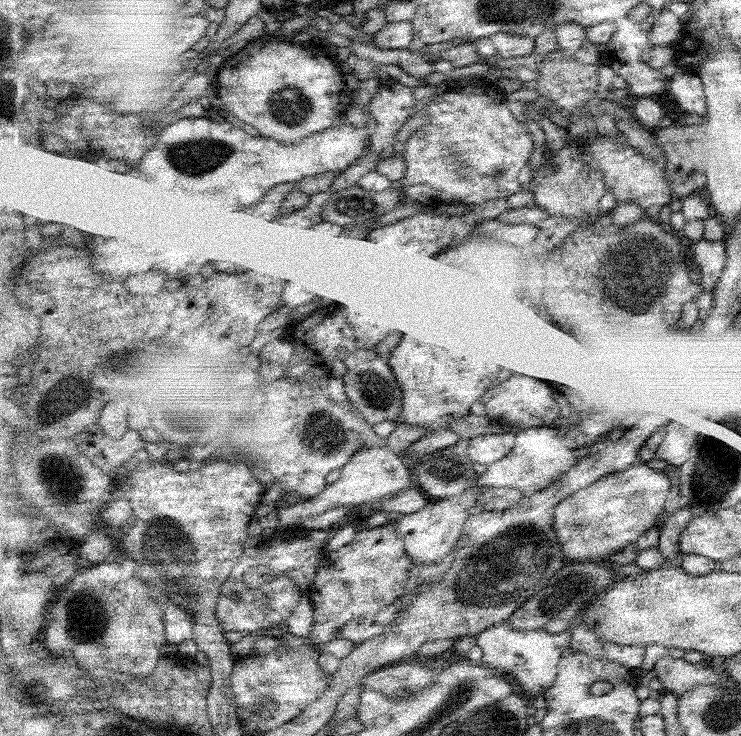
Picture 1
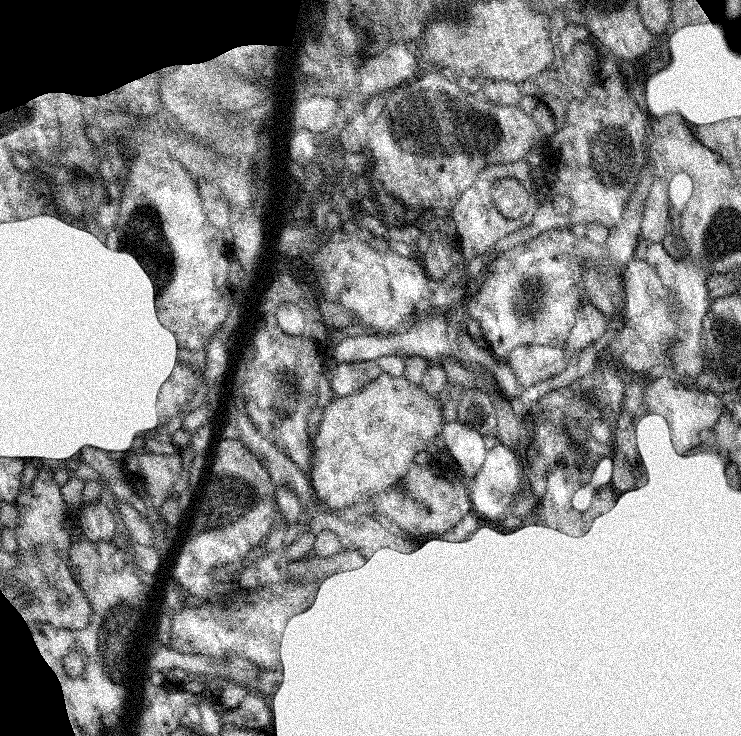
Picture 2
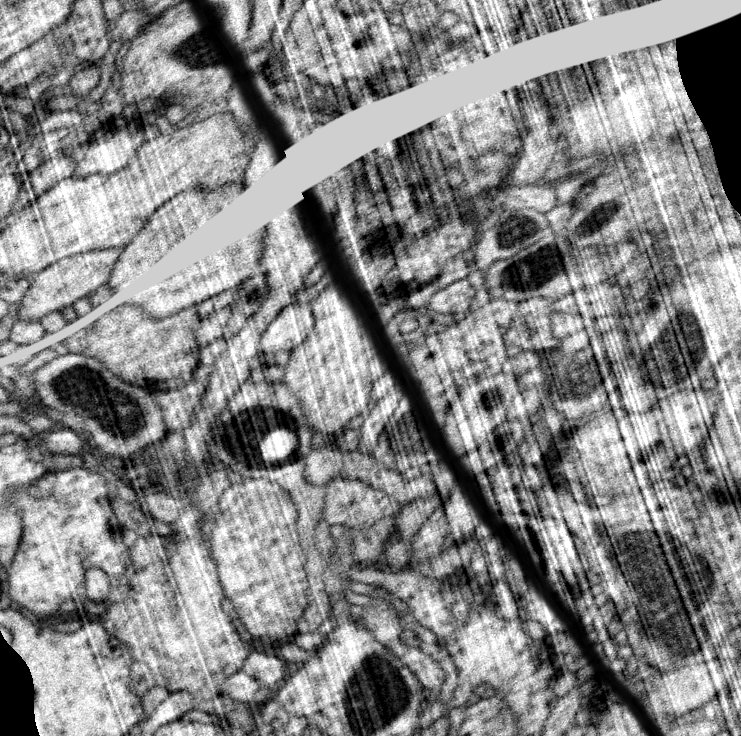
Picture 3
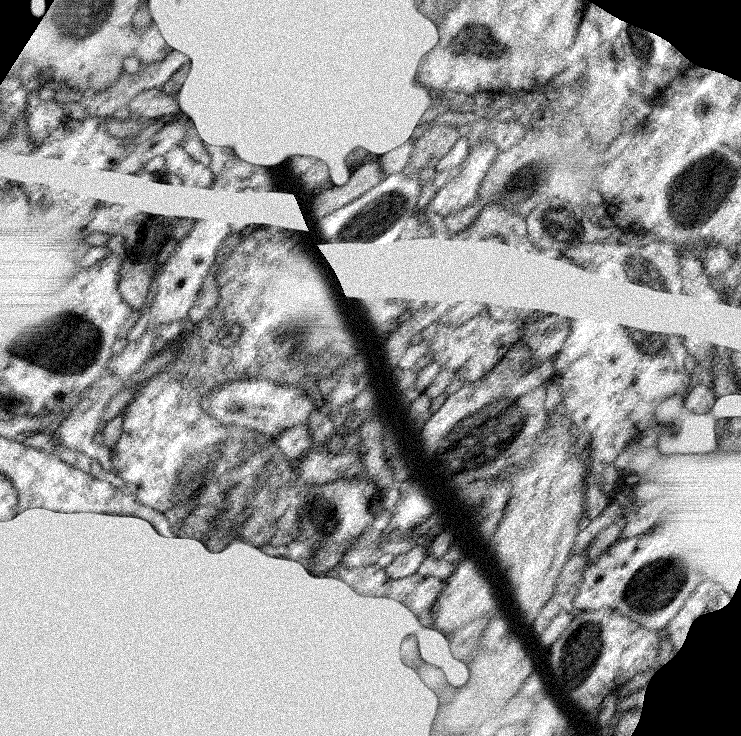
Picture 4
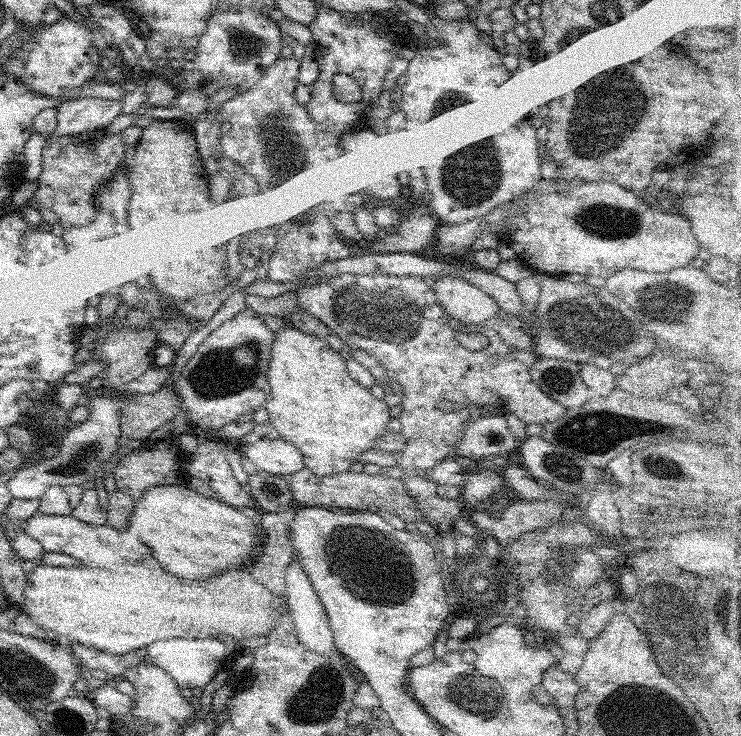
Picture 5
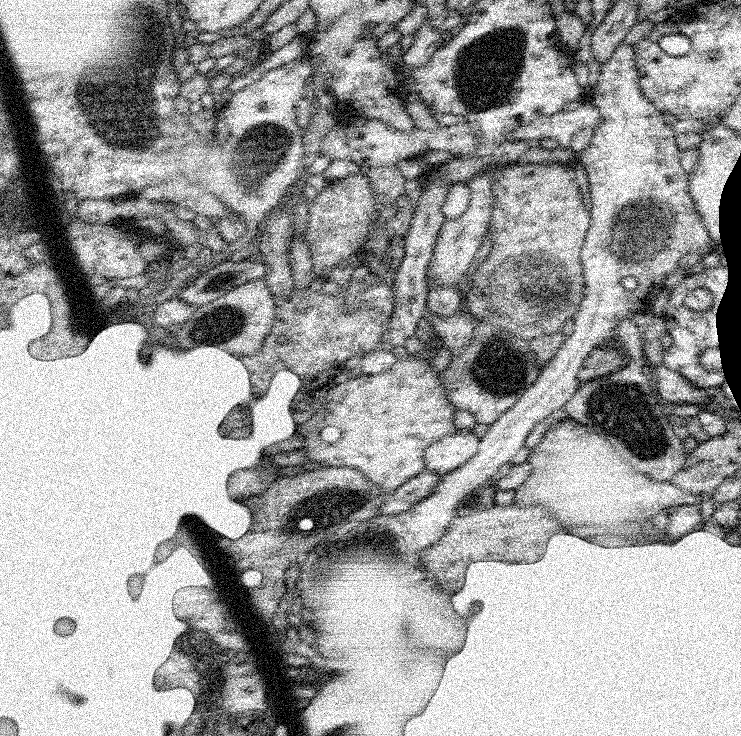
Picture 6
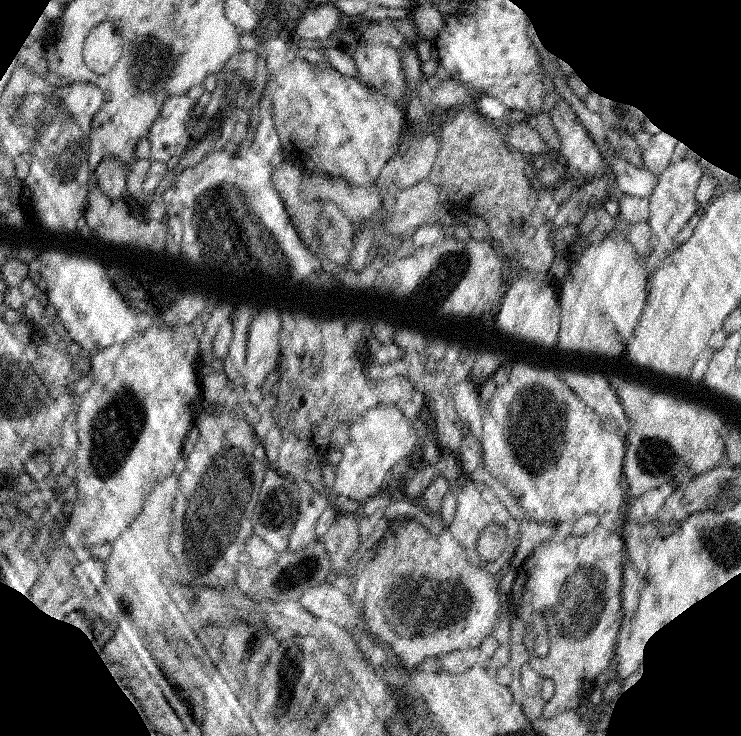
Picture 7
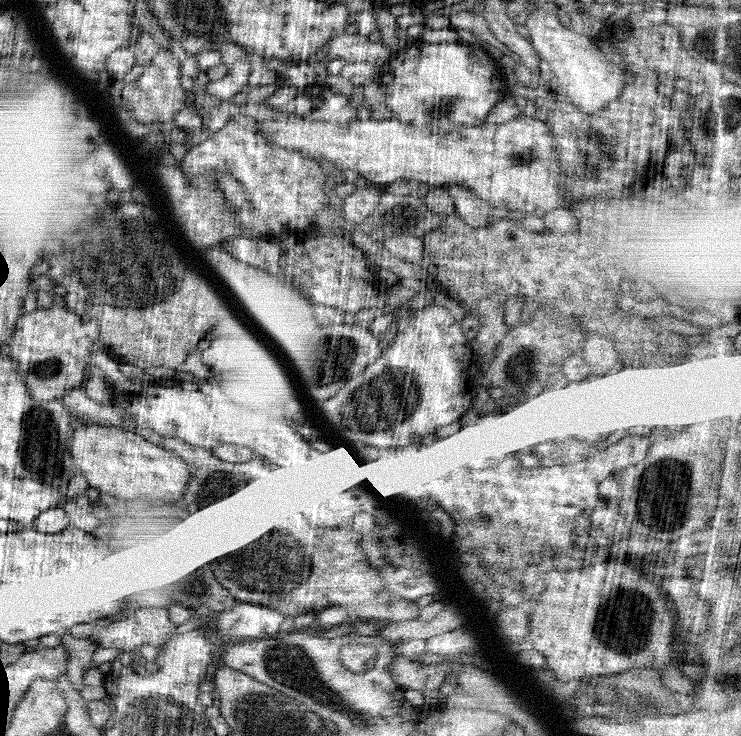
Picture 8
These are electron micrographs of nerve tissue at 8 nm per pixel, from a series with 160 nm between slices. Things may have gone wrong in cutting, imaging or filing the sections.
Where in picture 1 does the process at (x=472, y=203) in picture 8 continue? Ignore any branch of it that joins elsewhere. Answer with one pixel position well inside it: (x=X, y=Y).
(x=267, y=209)

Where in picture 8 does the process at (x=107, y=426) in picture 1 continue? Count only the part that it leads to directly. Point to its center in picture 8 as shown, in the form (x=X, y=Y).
(x=600, y=354)

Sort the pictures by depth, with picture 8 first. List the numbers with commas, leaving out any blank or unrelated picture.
8, 1, 2, 7, 5, 3, 6, 4

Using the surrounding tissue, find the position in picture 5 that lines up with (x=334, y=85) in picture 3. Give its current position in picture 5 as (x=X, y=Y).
(x=464, y=646)

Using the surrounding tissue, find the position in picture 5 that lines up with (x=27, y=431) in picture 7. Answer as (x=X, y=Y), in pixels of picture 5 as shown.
(x=641, y=138)

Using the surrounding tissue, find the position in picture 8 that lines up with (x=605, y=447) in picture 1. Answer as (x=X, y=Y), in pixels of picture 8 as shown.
(x=147, y=408)

